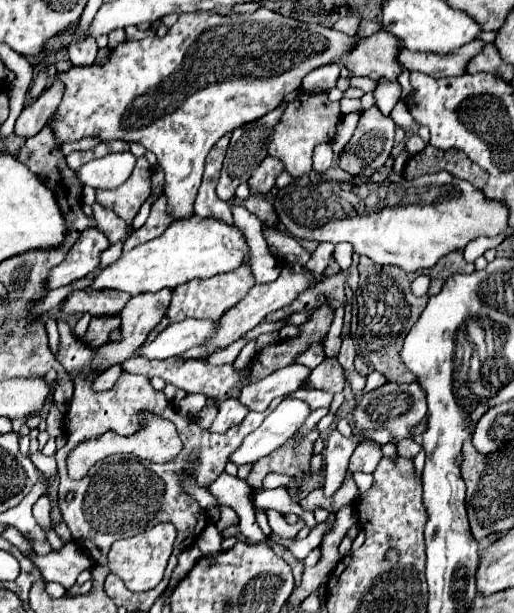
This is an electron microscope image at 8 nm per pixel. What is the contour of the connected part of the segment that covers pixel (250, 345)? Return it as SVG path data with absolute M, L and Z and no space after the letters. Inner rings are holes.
M250 340L244 346L244 348L241 350L233 364L234 367L236 367L236 369L243 369L244 367L246 367L246 365L248 365L248 363L250 363L250 361L255 355L255 346L256 346L255 340Z

